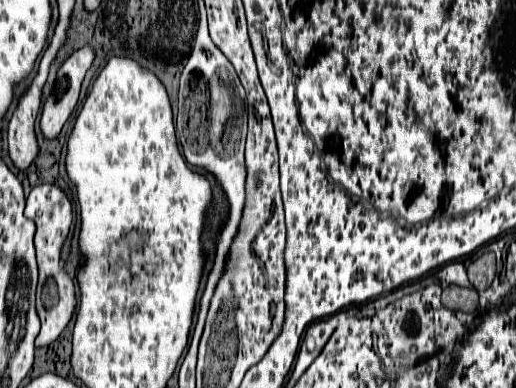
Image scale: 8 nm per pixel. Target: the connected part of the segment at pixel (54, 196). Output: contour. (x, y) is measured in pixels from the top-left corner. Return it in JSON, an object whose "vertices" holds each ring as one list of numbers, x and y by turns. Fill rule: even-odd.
{"vertices":[[53,184,35,186,27,196,25,216,37,224,35,232,35,250,37,250,37,264,39,264,39,284,37,284,37,314,41,318,41,332,35,340,35,346,49,346,59,338,65,326,71,320,71,314,77,306,75,300,75,286,73,280,61,266,61,246,73,222,73,208,71,200]]}

